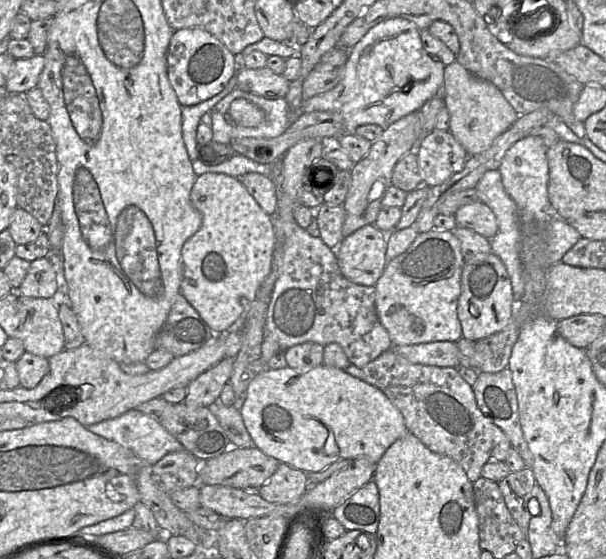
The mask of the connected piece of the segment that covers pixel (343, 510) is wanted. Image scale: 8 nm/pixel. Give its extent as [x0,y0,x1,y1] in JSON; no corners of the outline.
[332,480,380,534]

